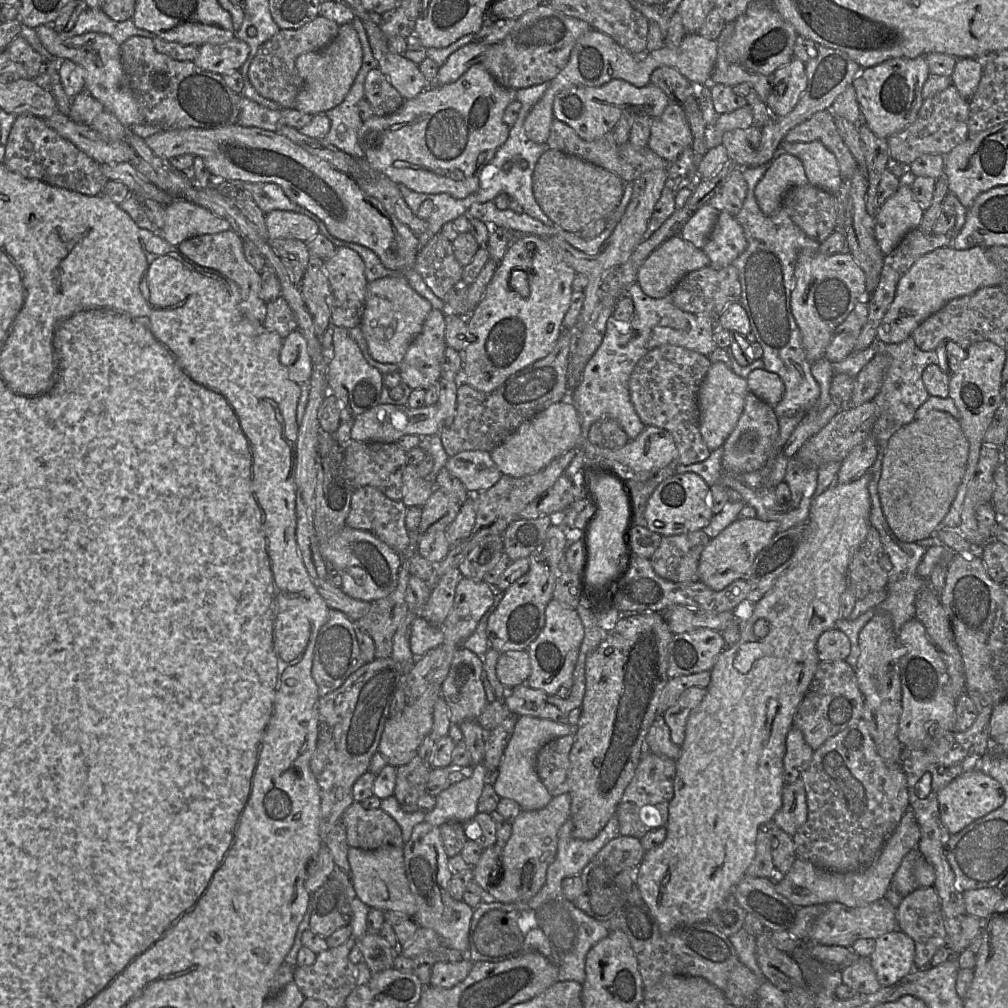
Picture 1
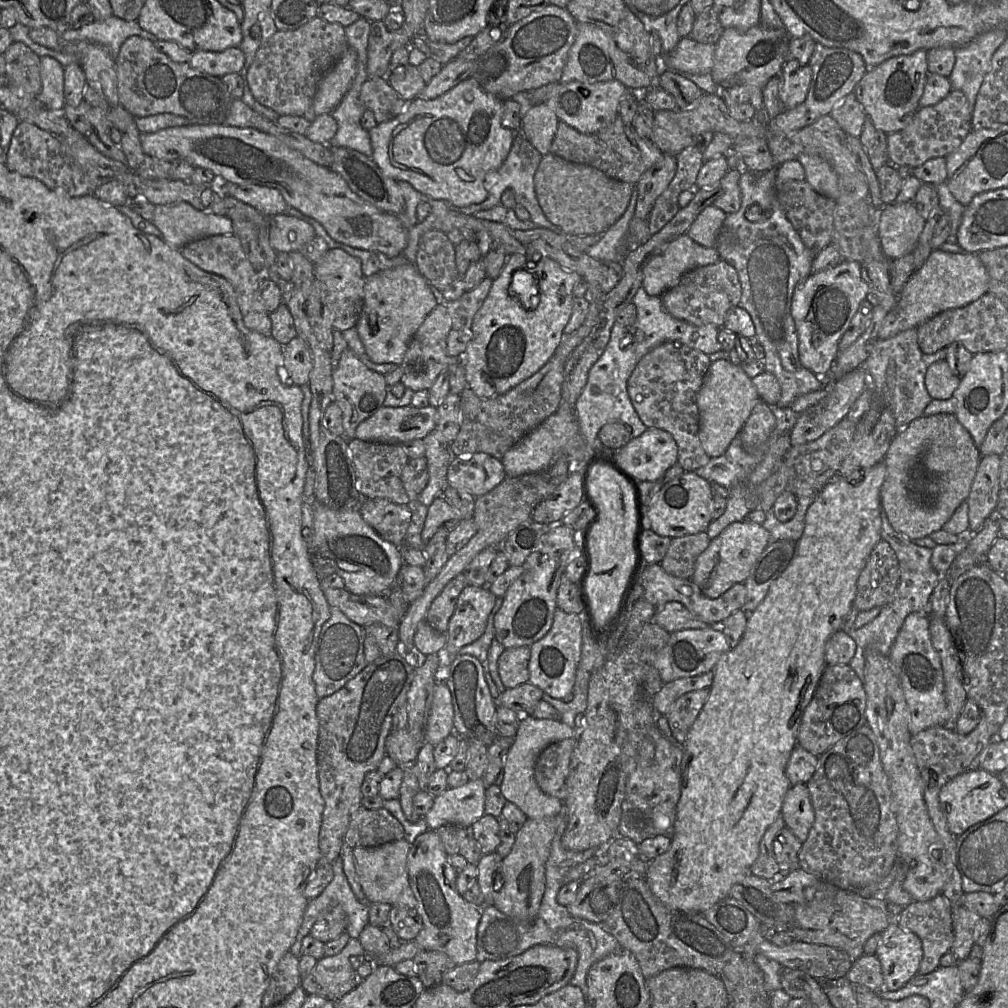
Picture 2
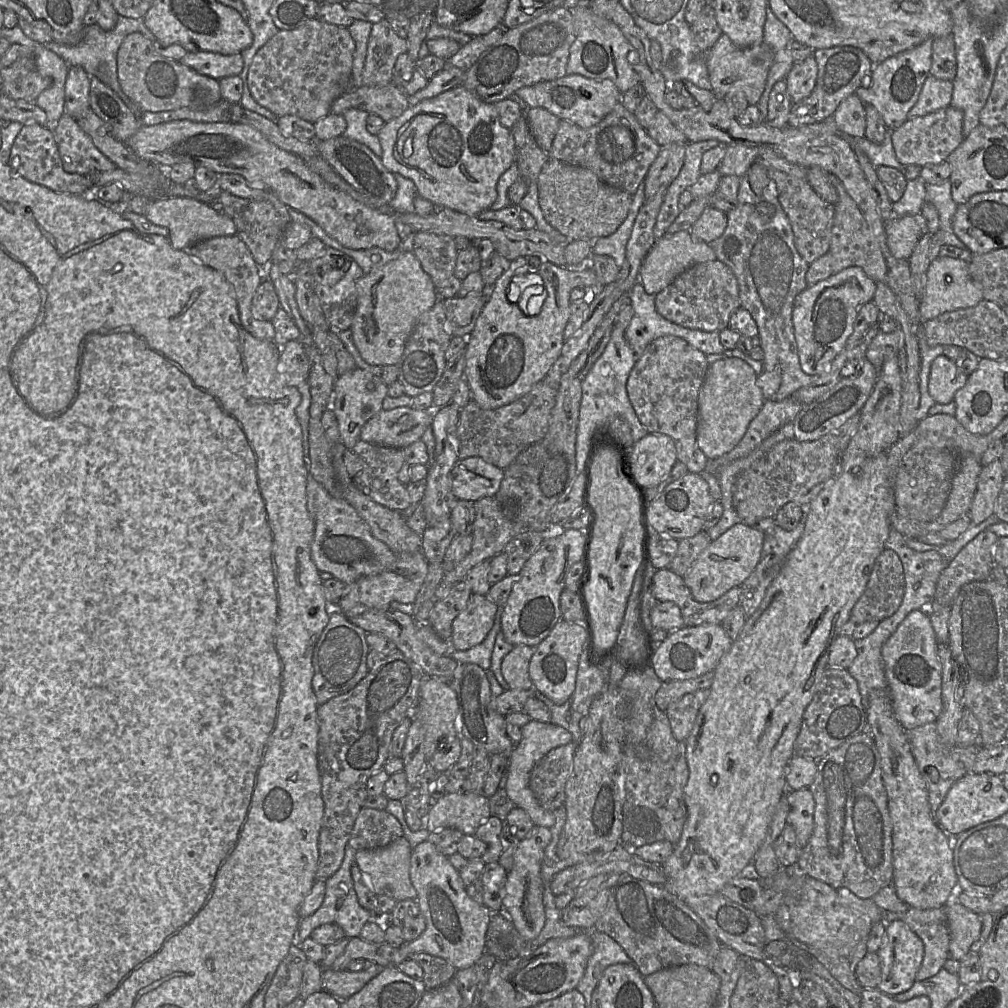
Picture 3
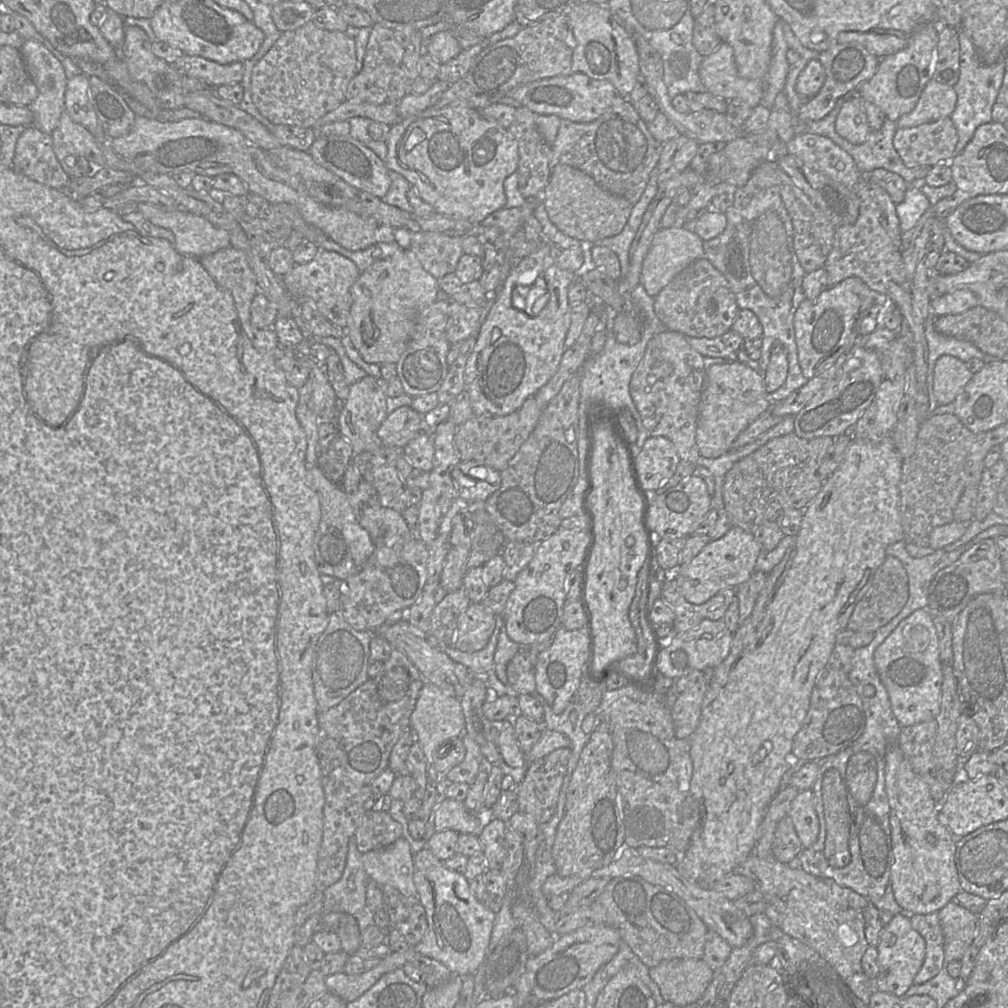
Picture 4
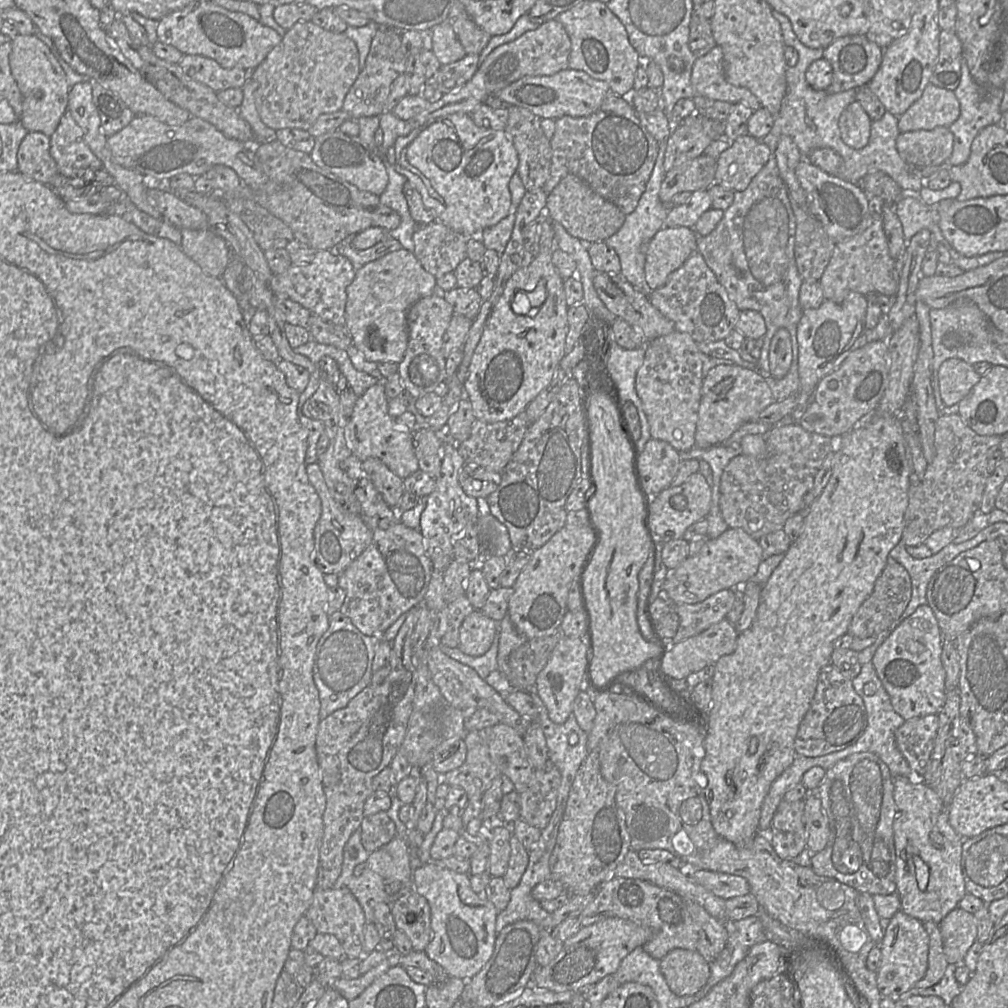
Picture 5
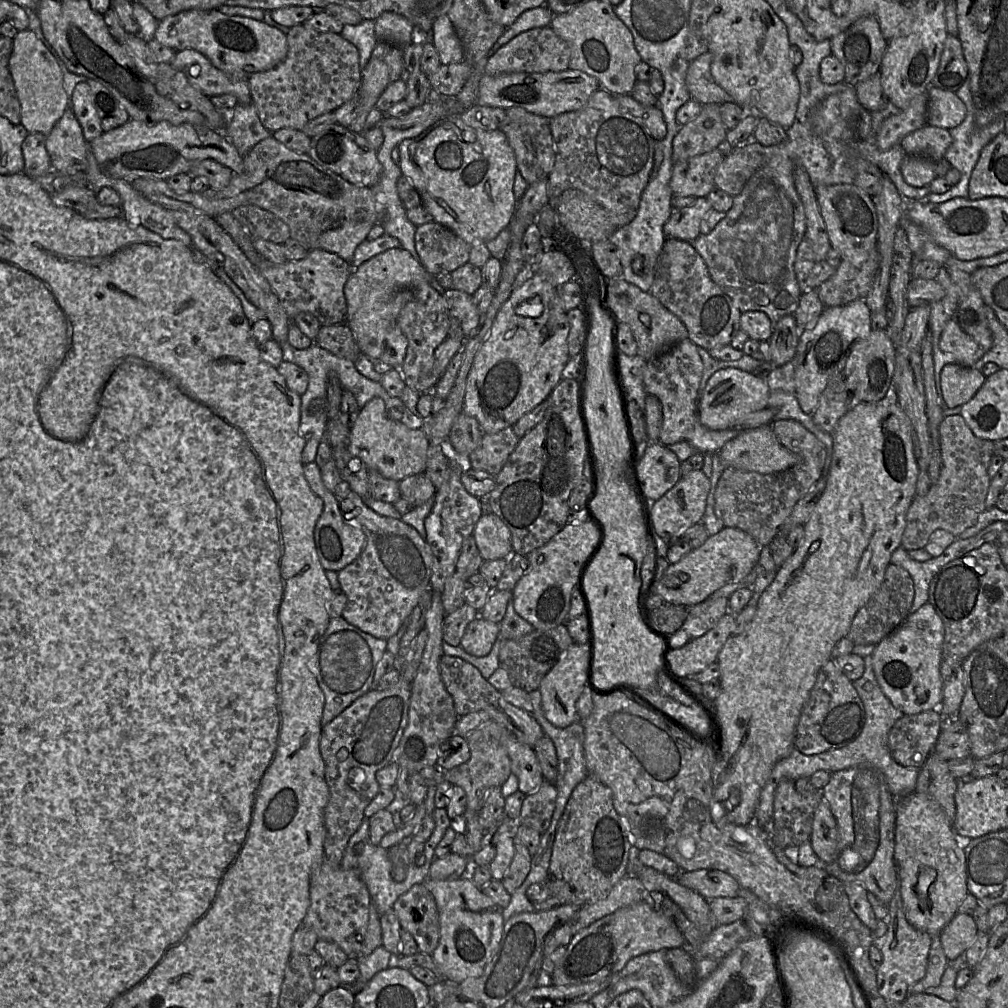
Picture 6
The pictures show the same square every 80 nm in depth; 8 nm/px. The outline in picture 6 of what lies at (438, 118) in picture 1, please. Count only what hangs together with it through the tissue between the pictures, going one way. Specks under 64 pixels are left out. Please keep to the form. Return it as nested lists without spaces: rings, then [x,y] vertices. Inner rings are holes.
[[[447,116],[417,137],[403,140],[398,149],[398,166],[402,174],[412,182],[435,222],[453,231],[469,245],[493,240],[509,227],[518,204],[513,190],[517,163],[514,151],[501,130],[483,131],[466,125],[459,116]]]

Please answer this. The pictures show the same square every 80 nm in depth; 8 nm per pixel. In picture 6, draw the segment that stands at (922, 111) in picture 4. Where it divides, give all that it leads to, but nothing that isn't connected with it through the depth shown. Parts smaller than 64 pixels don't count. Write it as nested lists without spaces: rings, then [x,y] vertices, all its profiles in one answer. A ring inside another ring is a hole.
[[[931,85],[927,96],[927,125],[952,129],[964,120],[966,106],[956,93]]]

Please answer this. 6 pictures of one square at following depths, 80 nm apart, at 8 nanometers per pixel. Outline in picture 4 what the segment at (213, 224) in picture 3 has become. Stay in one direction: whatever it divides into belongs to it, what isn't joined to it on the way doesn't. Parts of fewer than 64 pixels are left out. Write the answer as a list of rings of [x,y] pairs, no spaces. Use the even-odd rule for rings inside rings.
[[[140,202],[138,212],[152,224],[172,231],[174,248],[181,255],[200,259],[230,246],[230,236],[226,230],[183,209],[168,211]]]

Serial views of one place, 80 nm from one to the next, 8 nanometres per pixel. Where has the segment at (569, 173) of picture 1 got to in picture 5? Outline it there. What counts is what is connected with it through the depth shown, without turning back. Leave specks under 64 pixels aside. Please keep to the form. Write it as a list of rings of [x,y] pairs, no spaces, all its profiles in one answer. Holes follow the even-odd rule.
[[[567,175],[548,194],[547,216],[560,223],[573,237],[585,244],[604,242],[623,225],[626,215],[612,202],[595,193],[582,179]]]

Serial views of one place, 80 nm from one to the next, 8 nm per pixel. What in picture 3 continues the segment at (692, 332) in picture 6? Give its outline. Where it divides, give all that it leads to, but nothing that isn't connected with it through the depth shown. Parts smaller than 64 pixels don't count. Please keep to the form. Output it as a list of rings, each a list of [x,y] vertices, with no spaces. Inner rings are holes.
[[[717,259],[691,266],[655,296],[656,310],[662,317],[682,327],[706,332],[728,328],[731,314],[740,307],[737,279]]]

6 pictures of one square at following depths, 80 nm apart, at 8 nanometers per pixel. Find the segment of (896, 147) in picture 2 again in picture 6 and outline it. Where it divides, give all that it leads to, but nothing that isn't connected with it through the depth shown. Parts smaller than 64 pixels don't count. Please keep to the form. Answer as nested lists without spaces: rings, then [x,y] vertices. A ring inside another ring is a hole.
[[[926,125],[906,135],[900,142],[906,155],[923,156],[937,162],[952,143],[948,129]]]

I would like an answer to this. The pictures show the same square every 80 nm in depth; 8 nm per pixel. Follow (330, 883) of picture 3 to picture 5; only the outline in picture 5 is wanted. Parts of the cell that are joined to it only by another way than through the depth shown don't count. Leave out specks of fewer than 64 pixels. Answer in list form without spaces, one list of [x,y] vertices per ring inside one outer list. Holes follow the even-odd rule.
[[[361,828],[357,829],[350,839],[348,840],[345,850],[341,874],[334,884],[334,888],[347,887],[363,908],[366,923],[372,923],[375,925],[374,906],[377,903],[387,903],[388,905],[393,904],[396,900],[402,896],[408,894],[414,890],[414,871],[422,866],[421,861],[417,856],[412,854],[411,857],[411,870],[412,879],[409,882],[402,882],[402,888],[399,892],[394,895],[388,895],[385,891],[384,879],[367,866],[367,860],[371,853],[369,853],[361,843]]]

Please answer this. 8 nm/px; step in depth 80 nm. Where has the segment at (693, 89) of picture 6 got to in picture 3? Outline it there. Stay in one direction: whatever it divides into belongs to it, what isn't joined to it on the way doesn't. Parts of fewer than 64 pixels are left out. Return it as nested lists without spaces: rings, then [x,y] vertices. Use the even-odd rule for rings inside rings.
[[[722,33],[706,54],[706,62],[712,91],[717,97],[740,91],[745,94],[749,104],[757,105],[773,63],[773,51],[765,42],[747,48],[737,47],[726,34]]]

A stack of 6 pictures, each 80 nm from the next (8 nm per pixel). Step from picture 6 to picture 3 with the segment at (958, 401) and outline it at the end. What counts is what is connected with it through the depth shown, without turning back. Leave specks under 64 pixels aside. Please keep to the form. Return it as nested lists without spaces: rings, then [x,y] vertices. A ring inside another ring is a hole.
[[[938,356],[931,364],[928,389],[930,395],[939,404],[948,404],[954,400],[955,393],[967,382],[968,375],[955,361],[946,356]]]

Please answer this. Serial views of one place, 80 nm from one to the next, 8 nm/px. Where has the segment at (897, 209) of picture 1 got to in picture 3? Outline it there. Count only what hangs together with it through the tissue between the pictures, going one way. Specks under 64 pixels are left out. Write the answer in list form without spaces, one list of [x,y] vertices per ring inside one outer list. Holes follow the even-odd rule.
[[[921,215],[893,217],[885,223],[887,245],[891,254],[897,259],[908,260],[921,236],[927,231]]]

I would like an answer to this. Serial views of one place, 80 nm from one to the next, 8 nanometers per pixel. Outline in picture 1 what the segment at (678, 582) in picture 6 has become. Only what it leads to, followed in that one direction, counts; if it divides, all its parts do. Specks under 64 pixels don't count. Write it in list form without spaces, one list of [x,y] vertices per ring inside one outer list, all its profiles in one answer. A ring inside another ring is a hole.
[[[749,518],[733,522],[717,537],[711,539],[701,553],[698,565],[699,581],[714,591],[721,591],[736,580],[742,579],[752,567],[758,554],[778,532],[777,521]]]

